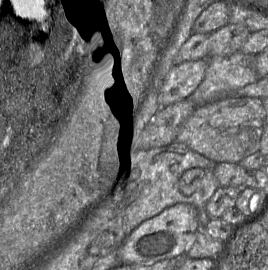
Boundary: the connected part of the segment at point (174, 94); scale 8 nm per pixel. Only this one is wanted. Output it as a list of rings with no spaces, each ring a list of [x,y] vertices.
[[[206,59],[173,65],[159,92],[160,107],[166,107],[189,98],[203,80],[206,69]]]

